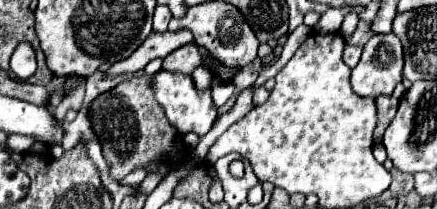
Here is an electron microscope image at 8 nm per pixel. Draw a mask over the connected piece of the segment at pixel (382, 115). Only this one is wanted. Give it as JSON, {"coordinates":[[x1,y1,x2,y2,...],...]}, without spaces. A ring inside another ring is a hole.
{"coordinates":[[377,96,375,98,375,104,377,104,377,114,379,114,379,122,377,122,377,128,375,128,375,142,381,142,381,136,383,132,387,130,387,126,391,124,395,112,397,112,397,106,399,106,399,100,393,98,393,96]]}

